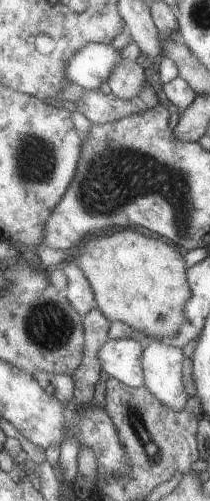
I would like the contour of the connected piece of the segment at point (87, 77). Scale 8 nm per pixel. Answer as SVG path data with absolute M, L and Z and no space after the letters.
M85 43L67 63L67 81L85 89L100 89L121 59L119 49L109 43Z

